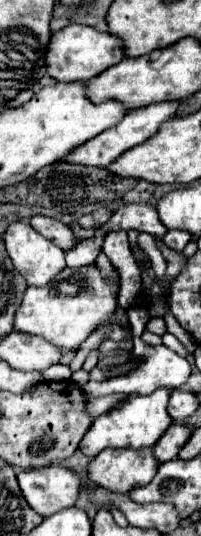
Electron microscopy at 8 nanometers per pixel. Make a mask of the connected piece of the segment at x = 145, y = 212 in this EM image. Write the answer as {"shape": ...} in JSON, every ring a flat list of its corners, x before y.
{"shape":[[123,204,121,208,115,210,115,214,111,216,111,220,107,224,103,224,103,228,107,232,111,230,139,230,139,232,147,232,151,236,163,238,167,228,161,224,155,206,151,204]]}

